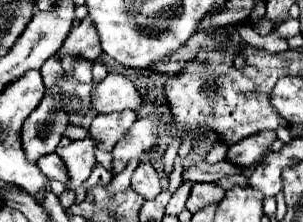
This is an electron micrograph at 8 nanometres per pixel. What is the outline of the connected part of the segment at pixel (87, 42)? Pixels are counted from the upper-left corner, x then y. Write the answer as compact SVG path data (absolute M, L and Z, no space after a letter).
M86 16L78 26L72 28L72 32L64 40L56 58L66 56L66 54L84 56L90 60L96 60L102 54L102 46L98 46L98 32L94 30L94 22L90 22L90 16Z

